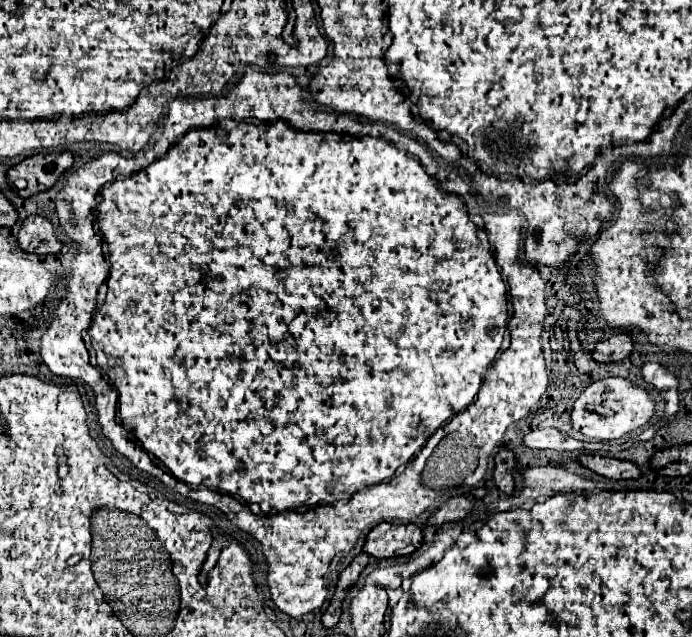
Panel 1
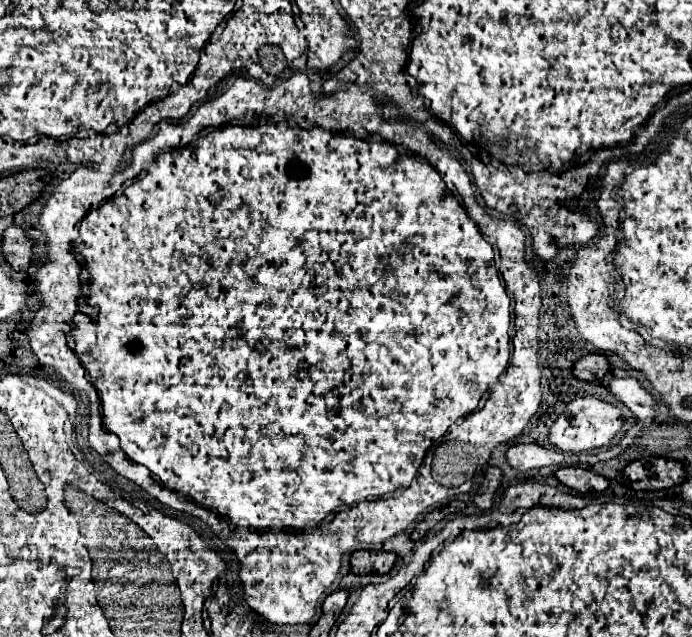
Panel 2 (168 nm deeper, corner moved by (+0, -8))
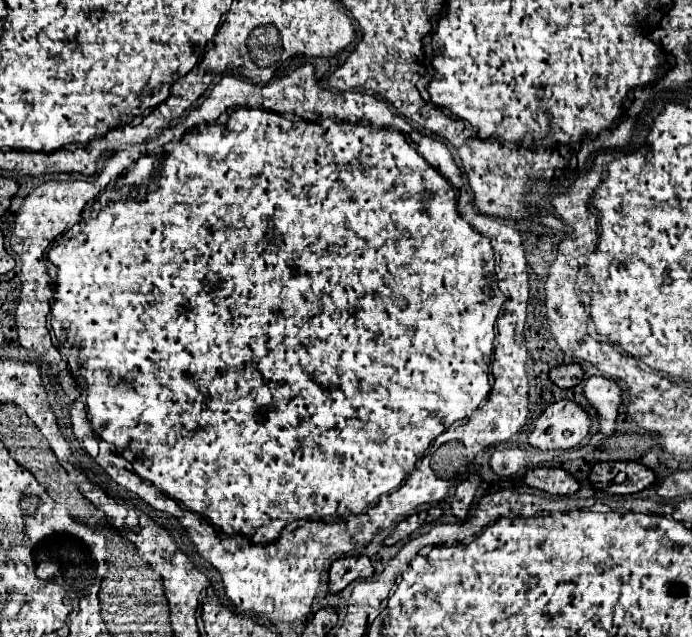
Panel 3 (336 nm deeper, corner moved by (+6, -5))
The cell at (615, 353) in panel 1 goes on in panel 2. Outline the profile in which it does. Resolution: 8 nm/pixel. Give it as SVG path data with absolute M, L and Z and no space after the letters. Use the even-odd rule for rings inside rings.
M586 354L572 364L572 374L584 382L602 380L604 374L608 374L608 360L602 354Z

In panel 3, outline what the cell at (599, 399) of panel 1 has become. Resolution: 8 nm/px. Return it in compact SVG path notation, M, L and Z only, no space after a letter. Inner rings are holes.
M570 399L552 403L534 423L528 443L538 449L576 447L590 431L590 413Z

